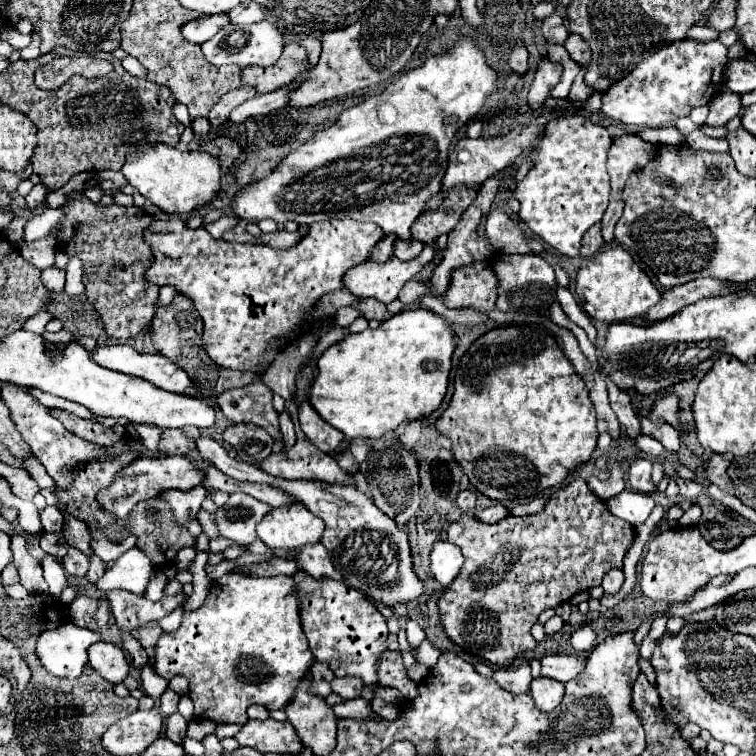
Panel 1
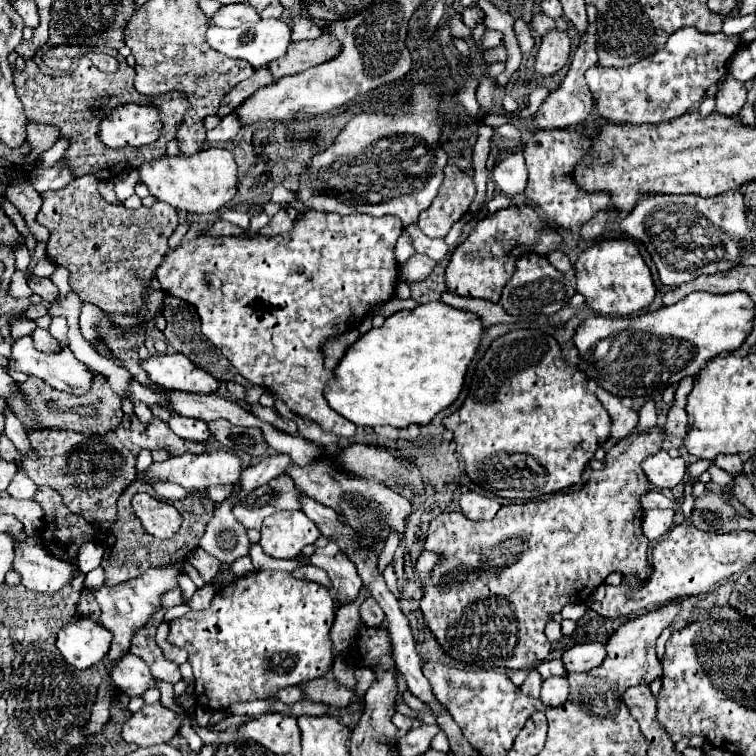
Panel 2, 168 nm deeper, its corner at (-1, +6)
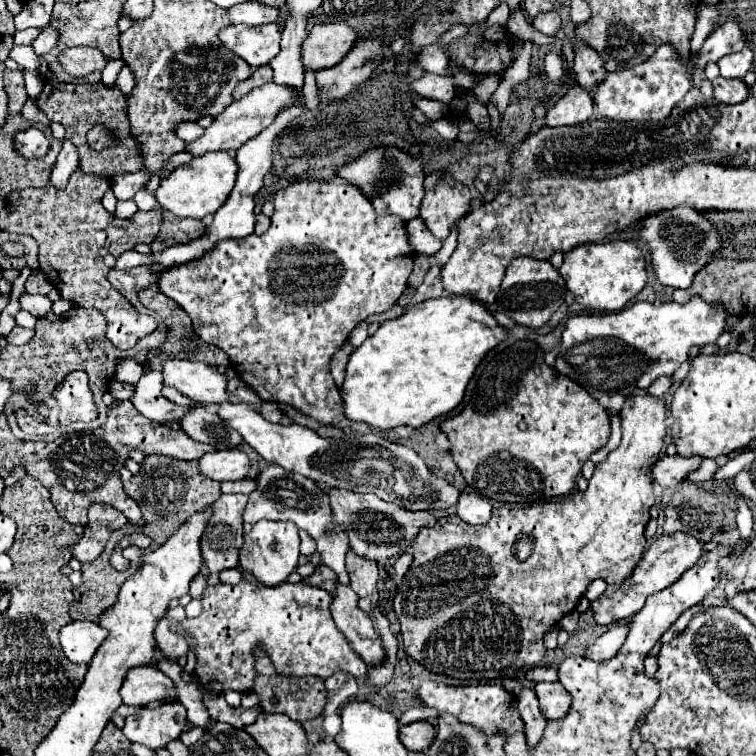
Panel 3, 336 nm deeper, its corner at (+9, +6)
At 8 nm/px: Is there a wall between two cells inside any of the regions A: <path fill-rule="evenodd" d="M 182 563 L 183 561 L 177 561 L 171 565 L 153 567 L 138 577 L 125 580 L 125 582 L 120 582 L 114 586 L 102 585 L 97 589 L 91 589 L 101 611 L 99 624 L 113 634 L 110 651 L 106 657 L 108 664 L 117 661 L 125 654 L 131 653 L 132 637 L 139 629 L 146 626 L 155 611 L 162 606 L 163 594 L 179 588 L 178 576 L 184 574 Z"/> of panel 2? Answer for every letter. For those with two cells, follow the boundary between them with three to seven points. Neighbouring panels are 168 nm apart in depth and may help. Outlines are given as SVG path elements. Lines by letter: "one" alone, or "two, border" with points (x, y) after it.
A: one

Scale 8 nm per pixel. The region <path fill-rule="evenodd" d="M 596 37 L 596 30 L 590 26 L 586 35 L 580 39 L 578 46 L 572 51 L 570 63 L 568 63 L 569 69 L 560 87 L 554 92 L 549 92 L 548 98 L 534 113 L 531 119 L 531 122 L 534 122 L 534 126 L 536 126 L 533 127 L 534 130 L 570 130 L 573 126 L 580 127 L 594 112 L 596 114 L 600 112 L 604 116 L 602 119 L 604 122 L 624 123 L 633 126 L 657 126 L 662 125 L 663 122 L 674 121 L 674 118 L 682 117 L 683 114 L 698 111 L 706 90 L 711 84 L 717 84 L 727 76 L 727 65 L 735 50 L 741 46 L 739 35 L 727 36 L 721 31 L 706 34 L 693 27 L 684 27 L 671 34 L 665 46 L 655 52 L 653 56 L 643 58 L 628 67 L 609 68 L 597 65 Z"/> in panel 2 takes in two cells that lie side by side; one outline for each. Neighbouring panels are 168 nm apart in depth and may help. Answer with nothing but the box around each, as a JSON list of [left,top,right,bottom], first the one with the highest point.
[[531,26,598,130],[585,27,740,126]]

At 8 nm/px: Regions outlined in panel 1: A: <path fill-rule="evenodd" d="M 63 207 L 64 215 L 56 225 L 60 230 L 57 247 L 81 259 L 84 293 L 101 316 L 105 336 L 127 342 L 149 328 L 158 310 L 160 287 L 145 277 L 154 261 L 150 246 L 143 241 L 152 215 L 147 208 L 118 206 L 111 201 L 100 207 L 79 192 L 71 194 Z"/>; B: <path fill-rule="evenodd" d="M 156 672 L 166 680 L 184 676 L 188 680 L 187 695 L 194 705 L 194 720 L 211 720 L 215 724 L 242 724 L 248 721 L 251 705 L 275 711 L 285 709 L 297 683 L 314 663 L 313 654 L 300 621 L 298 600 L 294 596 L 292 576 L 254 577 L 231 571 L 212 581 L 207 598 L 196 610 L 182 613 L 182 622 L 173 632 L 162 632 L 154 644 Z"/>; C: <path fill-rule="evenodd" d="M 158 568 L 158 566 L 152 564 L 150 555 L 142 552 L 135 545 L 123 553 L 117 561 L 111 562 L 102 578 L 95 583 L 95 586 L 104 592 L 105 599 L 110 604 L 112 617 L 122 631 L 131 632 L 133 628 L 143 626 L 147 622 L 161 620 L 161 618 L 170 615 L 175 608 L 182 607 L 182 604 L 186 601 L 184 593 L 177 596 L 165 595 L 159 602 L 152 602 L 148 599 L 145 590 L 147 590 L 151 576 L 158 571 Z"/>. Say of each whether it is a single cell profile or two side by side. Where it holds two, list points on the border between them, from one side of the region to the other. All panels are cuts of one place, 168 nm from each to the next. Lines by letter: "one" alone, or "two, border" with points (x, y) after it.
A: one
B: one
C: two, border (104, 592), (113, 588), (121, 588), (137, 595), (145, 595)

